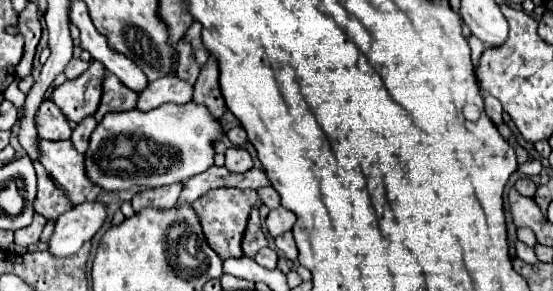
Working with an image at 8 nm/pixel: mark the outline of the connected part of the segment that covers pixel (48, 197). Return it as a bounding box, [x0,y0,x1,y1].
[34,161,74,221]

